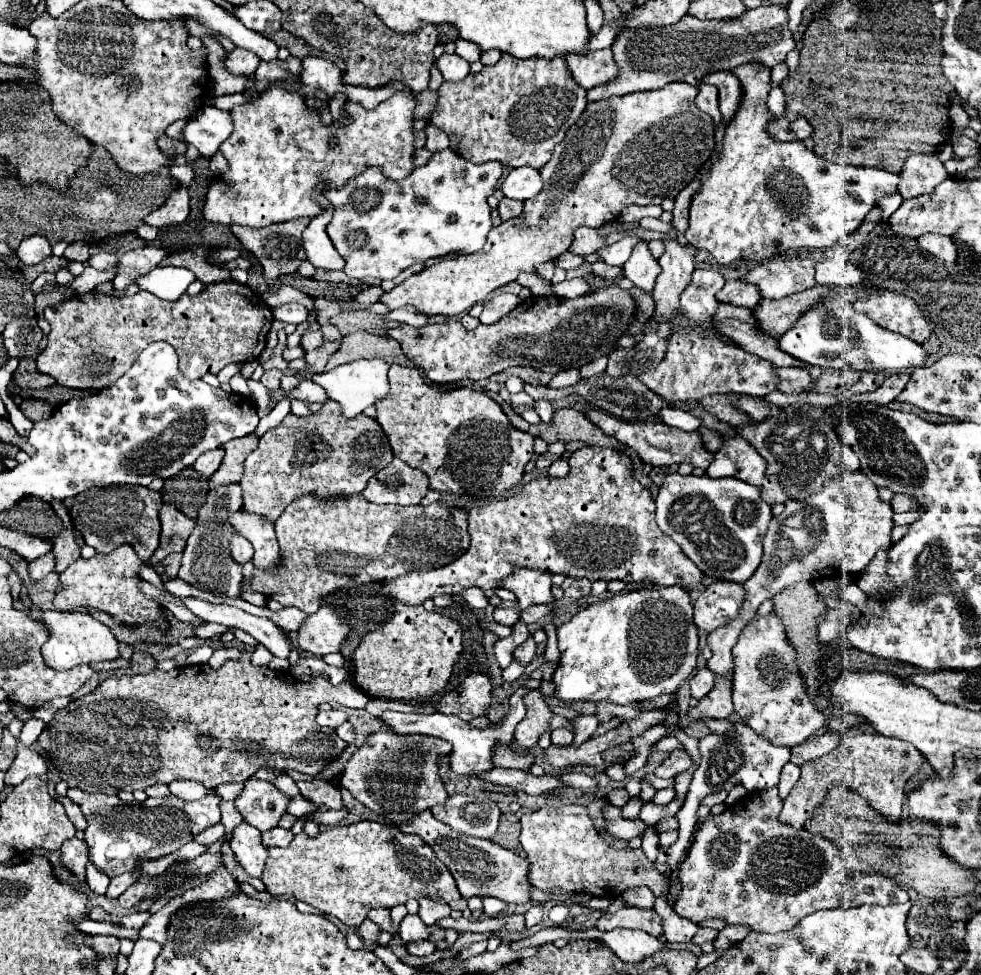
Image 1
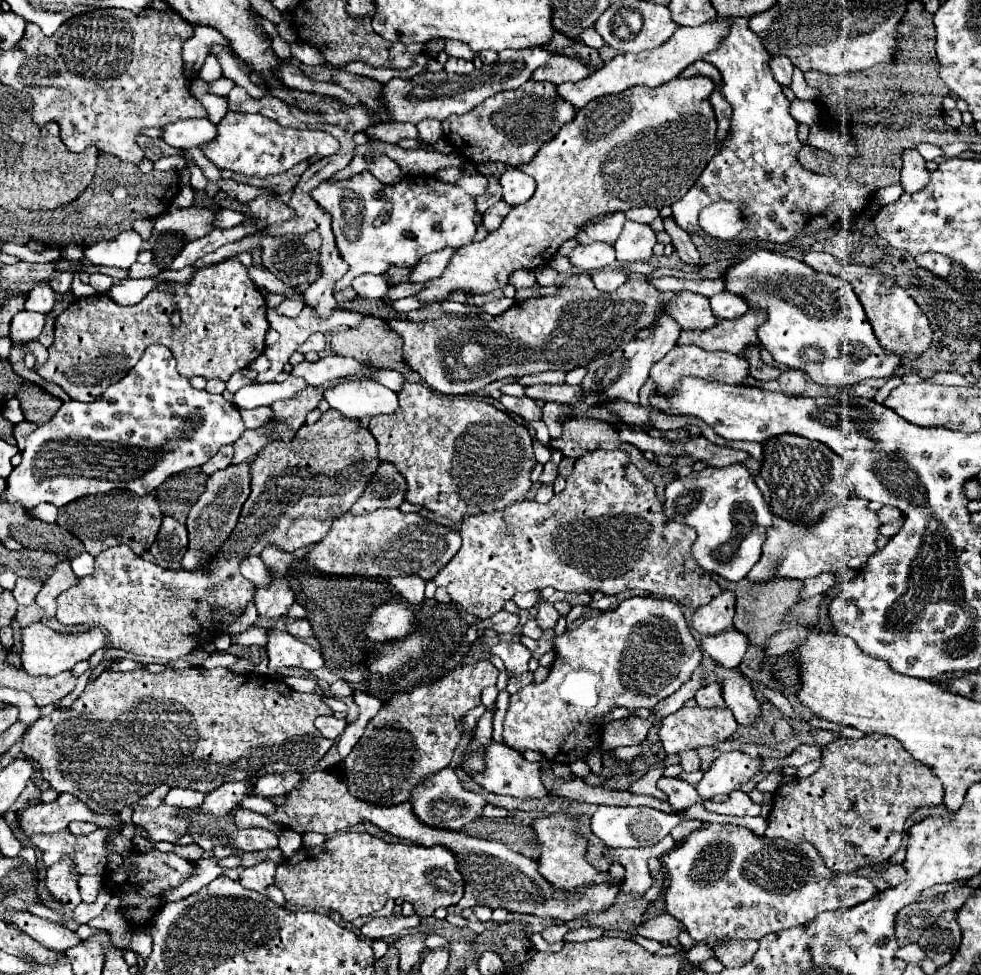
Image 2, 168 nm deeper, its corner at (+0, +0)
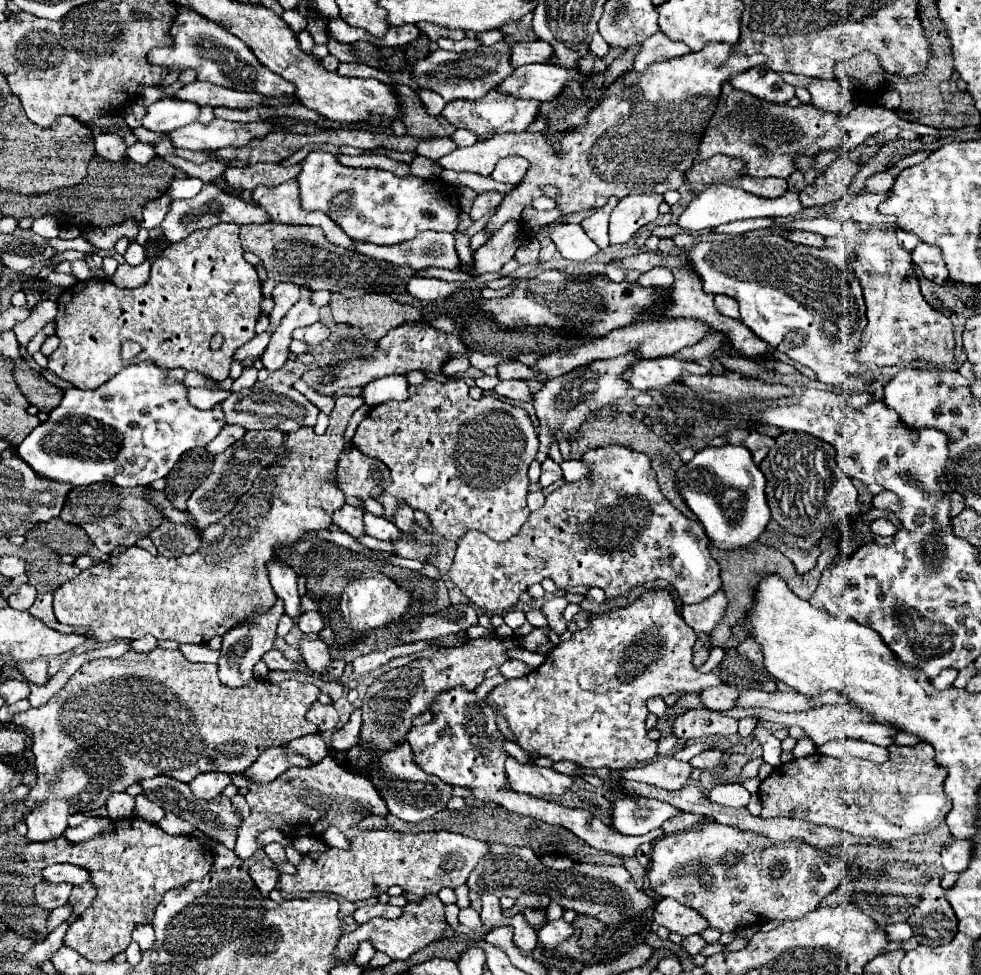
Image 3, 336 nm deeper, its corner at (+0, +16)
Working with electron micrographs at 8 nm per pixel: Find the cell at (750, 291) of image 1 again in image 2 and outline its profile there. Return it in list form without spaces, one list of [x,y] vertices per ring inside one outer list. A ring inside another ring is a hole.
[[[721,292],[711,298],[711,310],[719,320],[733,320],[743,316],[749,306],[745,300],[741,300],[741,296],[733,296],[733,292]]]

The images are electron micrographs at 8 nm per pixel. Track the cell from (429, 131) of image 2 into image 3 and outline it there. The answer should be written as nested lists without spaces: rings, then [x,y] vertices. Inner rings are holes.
[[[419,90],[419,98],[423,100],[423,104],[425,104],[425,110],[431,114],[431,116],[437,116],[437,114],[441,114],[441,110],[445,108],[445,100],[437,94],[437,92],[433,92],[433,90]]]

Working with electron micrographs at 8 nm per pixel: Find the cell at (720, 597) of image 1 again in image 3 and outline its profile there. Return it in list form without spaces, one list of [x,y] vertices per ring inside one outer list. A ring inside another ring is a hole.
[[[717,590],[713,596],[709,596],[707,600],[693,604],[693,606],[683,606],[681,608],[681,618],[685,620],[687,626],[691,626],[697,634],[709,634],[715,624],[719,624],[719,620],[725,614],[725,594],[721,590]]]

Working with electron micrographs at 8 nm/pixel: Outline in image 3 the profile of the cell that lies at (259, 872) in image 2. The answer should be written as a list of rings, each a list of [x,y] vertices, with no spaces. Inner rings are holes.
[[[255,862],[253,866],[251,866],[251,878],[253,878],[253,882],[255,882],[255,886],[261,890],[261,896],[265,896],[265,898],[269,898],[269,894],[271,894],[271,890],[277,886],[277,880],[279,880],[279,872],[281,874],[295,874],[295,868],[287,862],[287,864],[279,864],[279,866],[273,866],[273,868],[269,868],[269,866],[263,866],[261,862]]]

